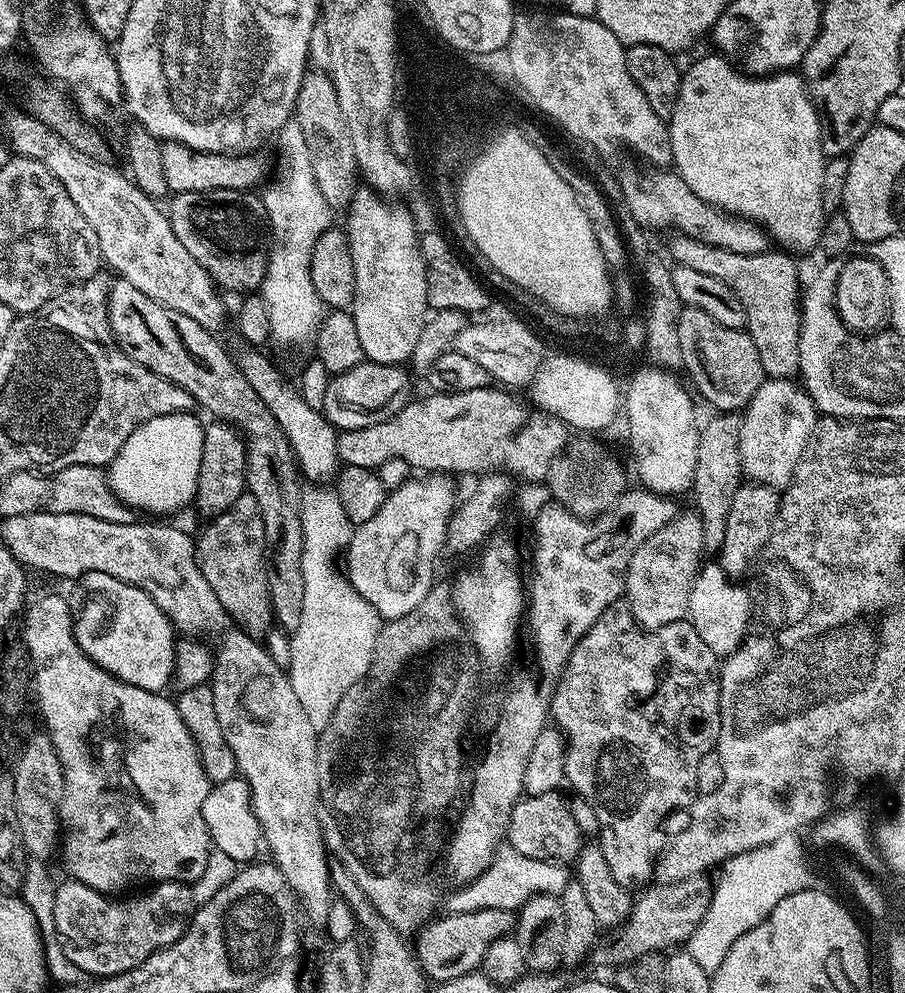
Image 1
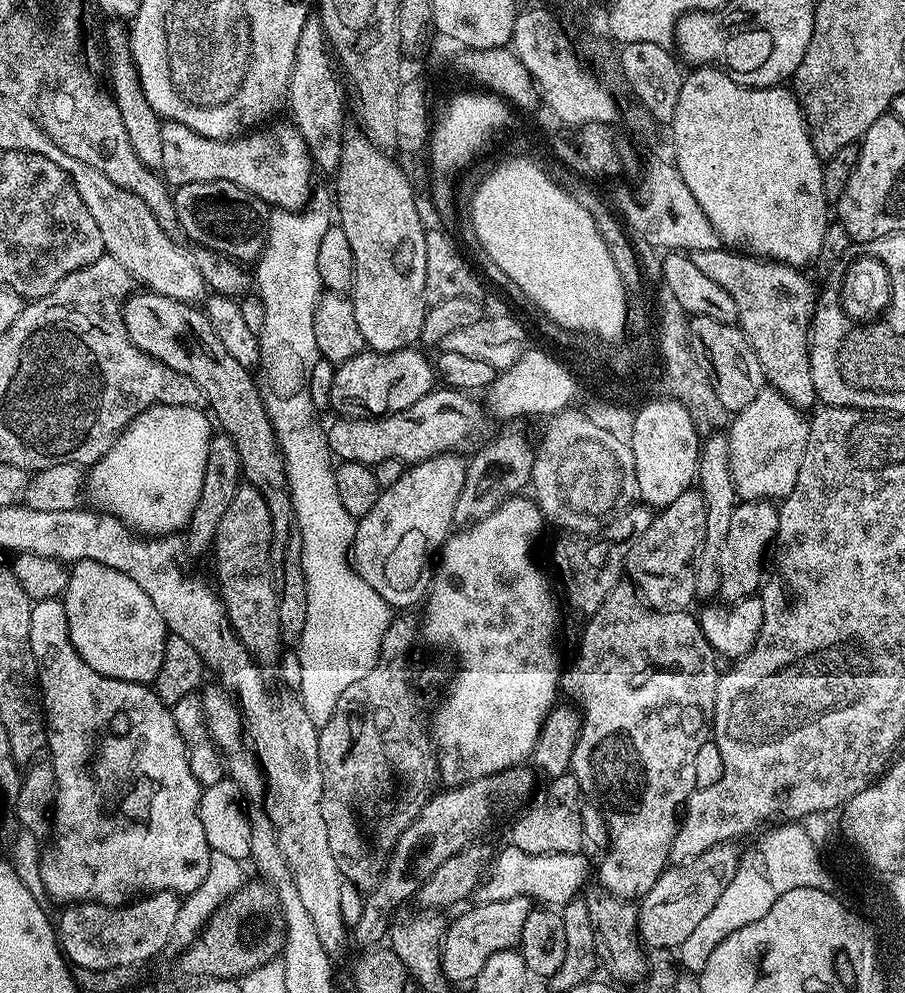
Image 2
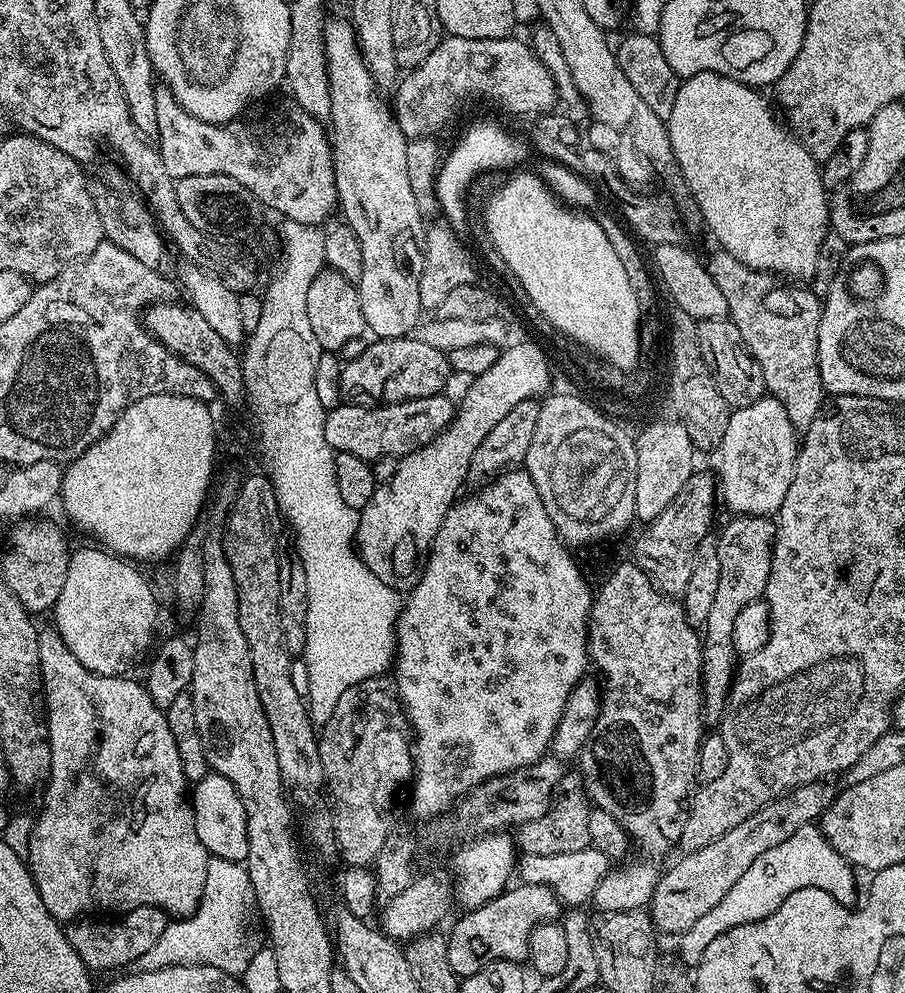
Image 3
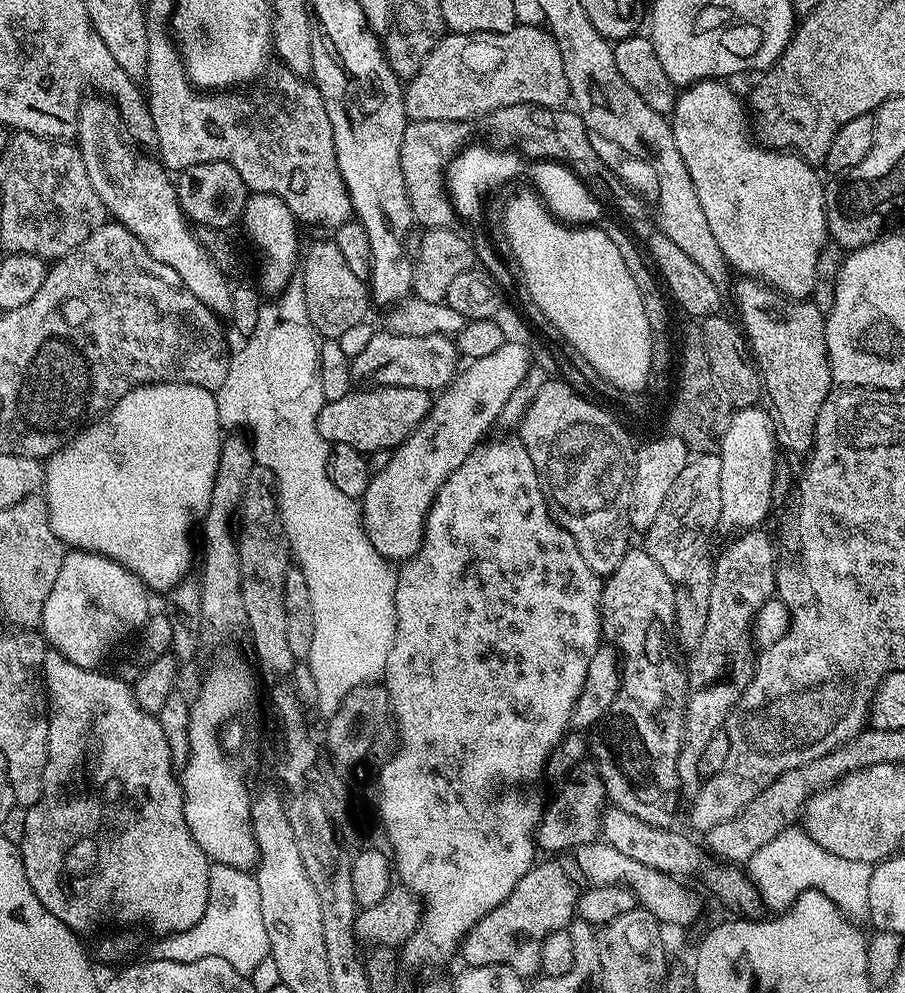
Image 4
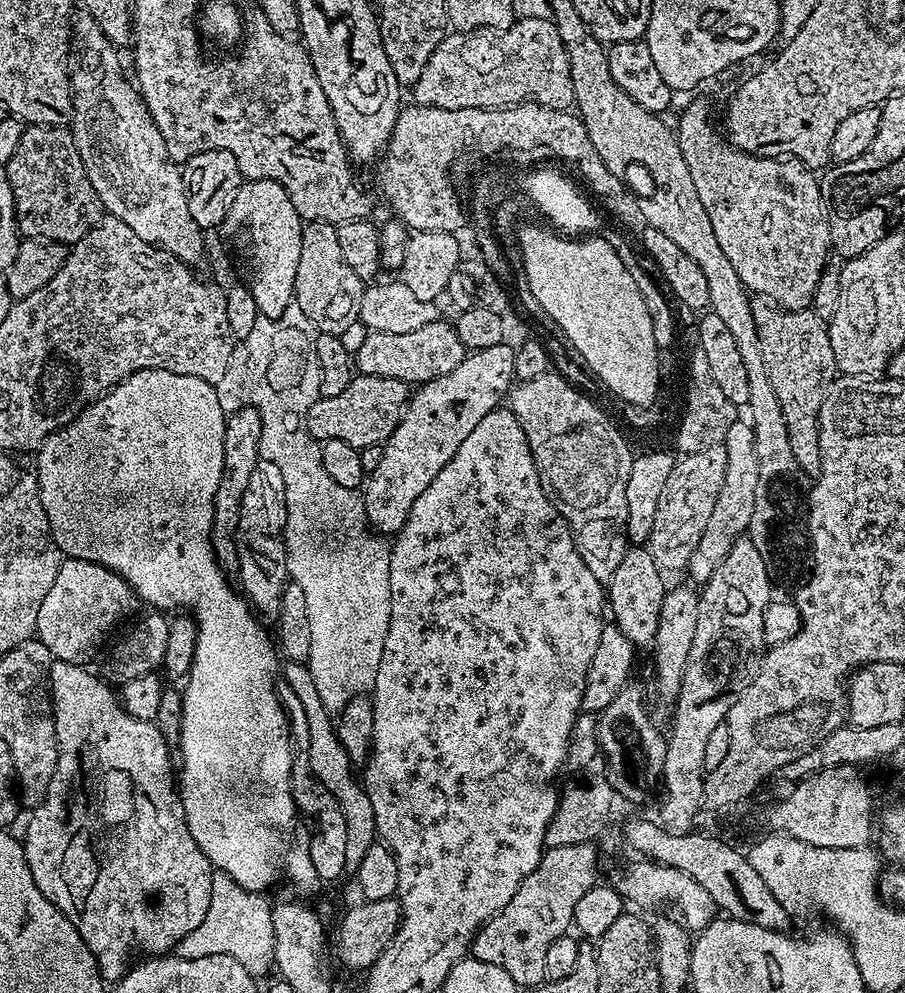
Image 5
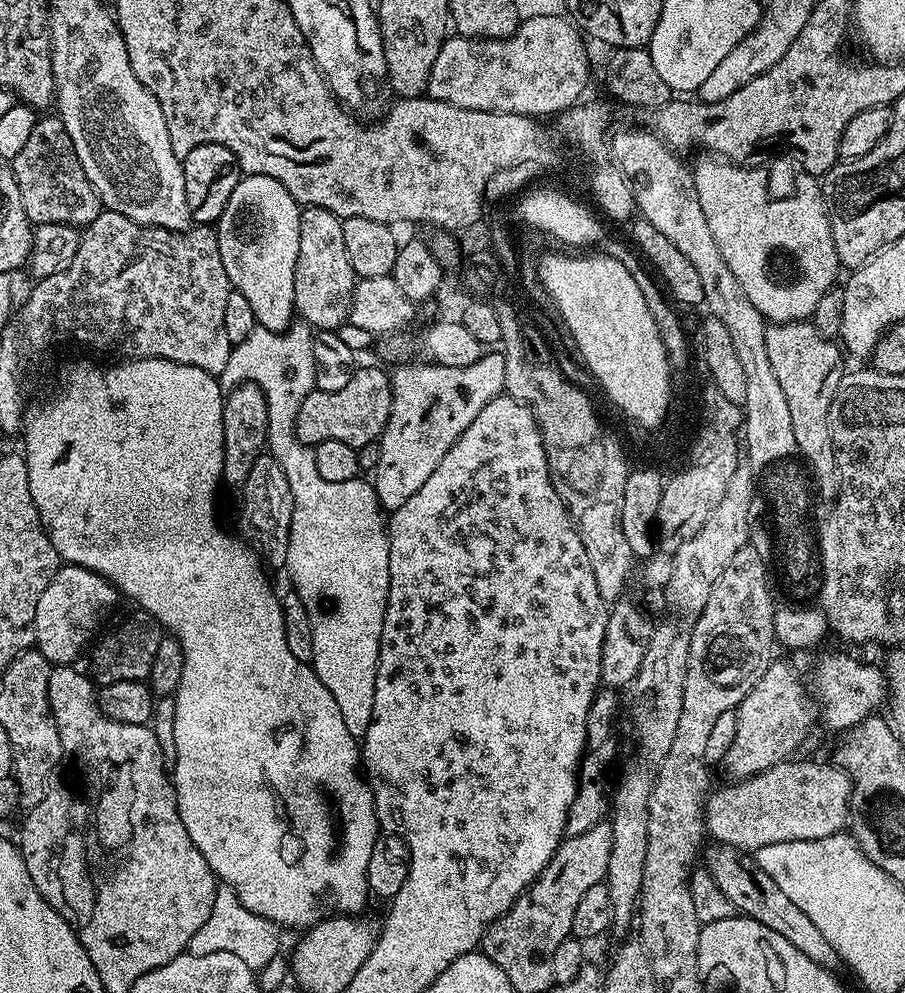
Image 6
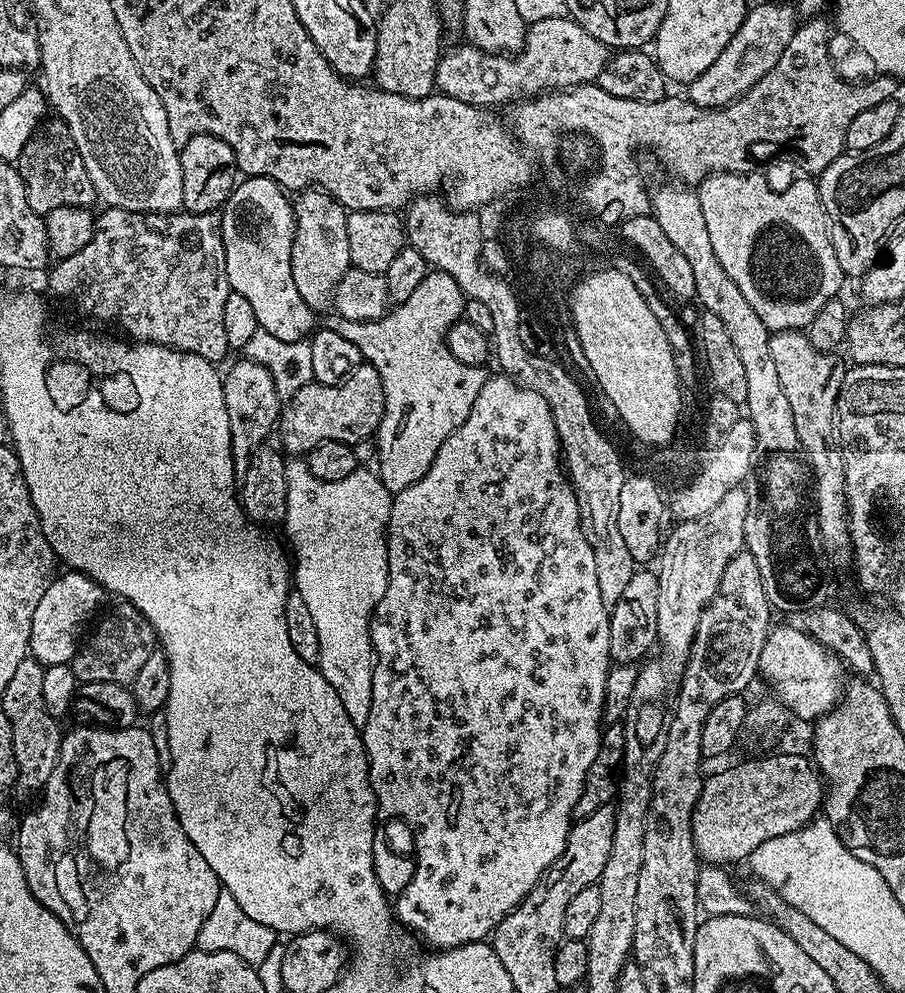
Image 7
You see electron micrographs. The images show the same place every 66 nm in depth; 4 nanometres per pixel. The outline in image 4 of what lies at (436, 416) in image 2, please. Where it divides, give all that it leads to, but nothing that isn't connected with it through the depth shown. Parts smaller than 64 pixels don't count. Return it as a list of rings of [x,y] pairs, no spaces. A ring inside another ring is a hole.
[[[376,386],[368,391],[372,392],[353,390],[346,394],[346,398],[324,403],[318,414],[318,434],[322,434],[329,445],[354,446],[365,454],[387,448],[395,450],[428,417],[434,403],[426,390]]]

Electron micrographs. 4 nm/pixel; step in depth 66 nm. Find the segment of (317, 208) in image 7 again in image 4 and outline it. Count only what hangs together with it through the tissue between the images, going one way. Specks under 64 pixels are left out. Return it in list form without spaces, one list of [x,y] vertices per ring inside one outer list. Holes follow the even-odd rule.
[[[328,239],[322,241],[321,244],[314,245],[308,252],[308,258],[303,259],[302,272],[303,268],[302,283],[306,294],[306,306],[310,310],[312,325],[316,327],[321,337],[339,338],[345,336],[351,328],[361,327],[365,323],[364,315],[368,312],[368,304],[370,305],[369,285],[360,280],[358,274],[354,274],[354,270],[350,270],[350,266],[346,266],[346,260],[342,258],[342,250],[338,250],[336,243]]]

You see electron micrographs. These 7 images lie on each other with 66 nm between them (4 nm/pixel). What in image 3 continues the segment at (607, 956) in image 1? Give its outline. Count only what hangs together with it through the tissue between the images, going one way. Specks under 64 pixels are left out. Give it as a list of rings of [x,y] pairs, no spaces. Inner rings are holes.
[[[815,782],[793,788],[750,814],[750,818],[738,822],[734,830],[726,830],[726,834],[716,836],[696,852],[681,855],[681,860],[669,872],[661,875],[652,895],[650,915],[657,929],[661,933],[669,932],[672,938],[676,938],[690,930],[690,926],[694,926],[702,914],[710,914],[710,910],[714,910],[722,898],[726,898],[730,886],[734,886],[734,882],[746,874],[758,854],[766,854],[766,850],[786,842],[794,830],[821,819],[842,791],[841,785],[830,783],[834,782]]]

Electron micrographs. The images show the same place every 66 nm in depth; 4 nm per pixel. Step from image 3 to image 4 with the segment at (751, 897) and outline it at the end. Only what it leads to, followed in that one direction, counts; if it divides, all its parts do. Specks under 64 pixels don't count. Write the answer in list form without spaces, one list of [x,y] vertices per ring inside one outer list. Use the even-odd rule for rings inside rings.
[[[803,827],[787,828],[774,842],[766,842],[748,859],[746,871],[756,888],[757,897],[769,908],[769,913],[785,912],[803,892],[816,889],[826,894],[849,918],[855,918],[869,911],[868,895],[873,865],[854,862],[850,858],[838,858],[830,854],[810,838]]]

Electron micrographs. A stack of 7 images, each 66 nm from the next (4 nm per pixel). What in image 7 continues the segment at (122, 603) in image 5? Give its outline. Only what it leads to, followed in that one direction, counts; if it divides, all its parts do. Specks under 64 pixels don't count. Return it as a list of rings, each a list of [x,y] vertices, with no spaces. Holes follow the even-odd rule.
[[[71,570],[62,572],[53,578],[50,586],[46,586],[46,594],[42,594],[42,599],[39,600],[38,607],[34,610],[34,626],[30,626],[28,650],[31,659],[45,666],[71,665],[78,641],[85,635],[86,629],[93,623],[97,613],[101,611],[99,610],[100,603],[106,599],[104,589],[83,572]]]

